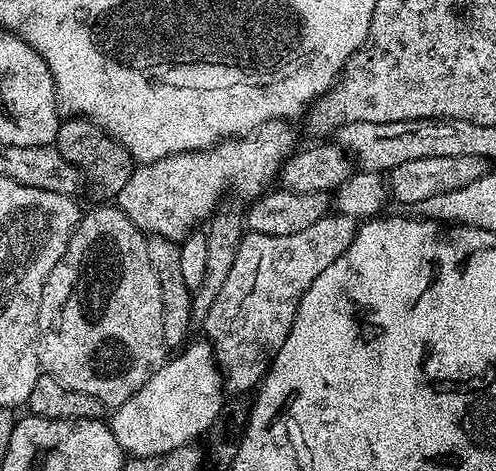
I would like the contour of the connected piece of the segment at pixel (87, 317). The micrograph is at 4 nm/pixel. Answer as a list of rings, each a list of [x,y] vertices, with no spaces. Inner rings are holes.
[[[102,205],[81,216],[56,269],[48,273],[38,314],[38,365],[60,385],[96,397],[107,408],[119,407],[160,369],[168,358],[162,324],[160,281],[148,261],[147,236],[116,205]]]

